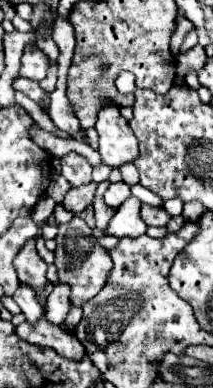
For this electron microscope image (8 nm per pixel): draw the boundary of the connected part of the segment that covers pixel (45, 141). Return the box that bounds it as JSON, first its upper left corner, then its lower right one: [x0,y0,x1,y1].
[31,126,101,166]

